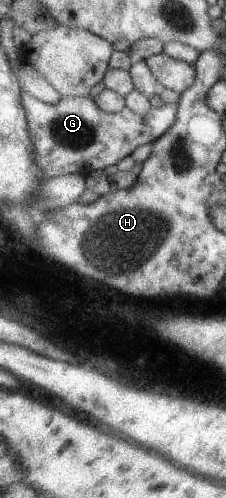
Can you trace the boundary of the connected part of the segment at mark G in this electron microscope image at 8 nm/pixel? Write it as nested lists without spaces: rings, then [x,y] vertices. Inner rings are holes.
[[[24,91],[23,100],[28,112],[32,139],[36,146],[36,161],[41,170],[44,170],[45,179],[73,173],[89,175],[95,170],[107,170],[113,164],[118,165],[122,160],[131,156],[139,146],[164,138],[165,134],[176,126],[181,112],[181,104],[177,102],[177,104],[165,103],[161,107],[154,107],[149,114],[141,114],[128,107],[123,112],[110,113],[103,110],[96,97],[91,97],[91,95],[64,97],[59,104],[51,104]]]

